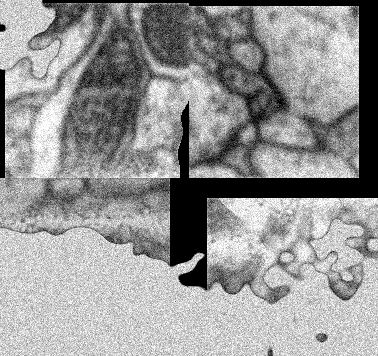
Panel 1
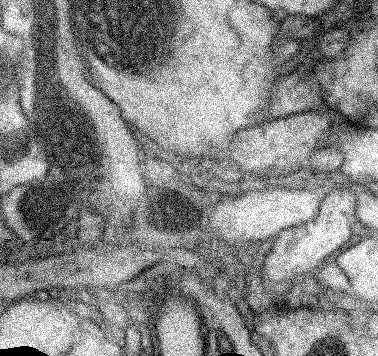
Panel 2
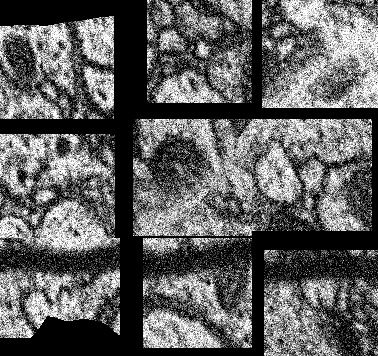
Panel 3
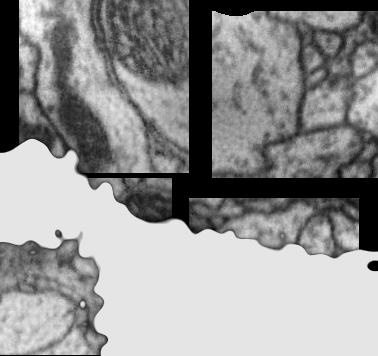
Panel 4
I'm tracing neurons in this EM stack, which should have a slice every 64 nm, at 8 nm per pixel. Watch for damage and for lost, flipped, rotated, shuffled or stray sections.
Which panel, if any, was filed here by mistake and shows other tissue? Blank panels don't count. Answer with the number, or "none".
3

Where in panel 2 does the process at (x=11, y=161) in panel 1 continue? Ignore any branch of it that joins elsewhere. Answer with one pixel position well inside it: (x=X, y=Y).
(x=155, y=172)

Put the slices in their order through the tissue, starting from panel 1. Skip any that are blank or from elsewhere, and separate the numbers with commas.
1, 2, 4

